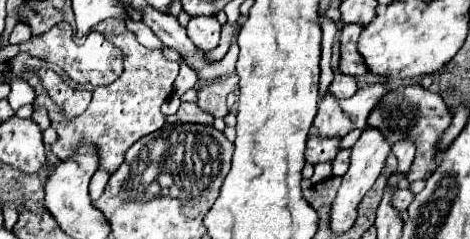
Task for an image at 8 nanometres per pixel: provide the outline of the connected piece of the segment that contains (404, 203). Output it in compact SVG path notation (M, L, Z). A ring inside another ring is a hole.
M398 190L396 192L396 196L394 196L394 206L402 212L402 210L406 210L408 206L410 206L410 202L414 200L414 192L410 192L410 190Z

